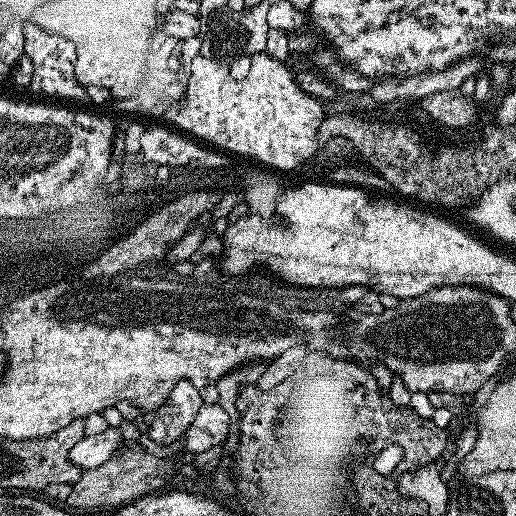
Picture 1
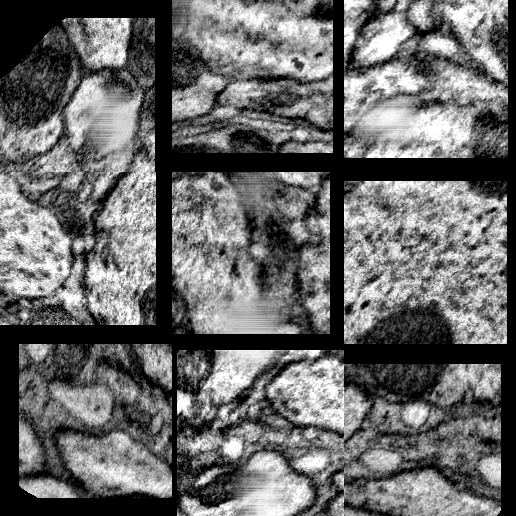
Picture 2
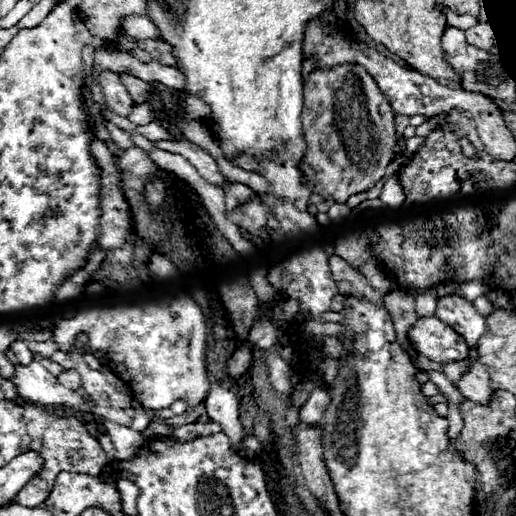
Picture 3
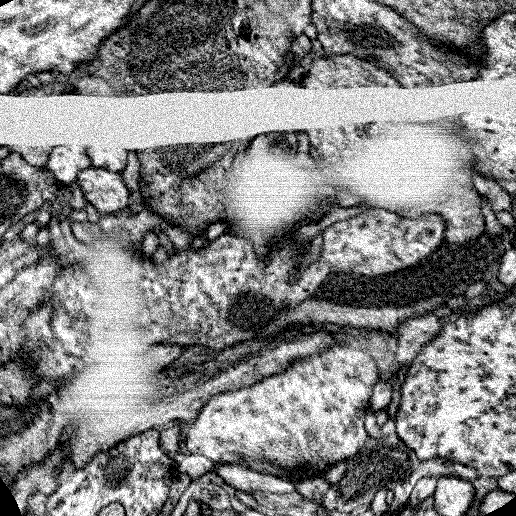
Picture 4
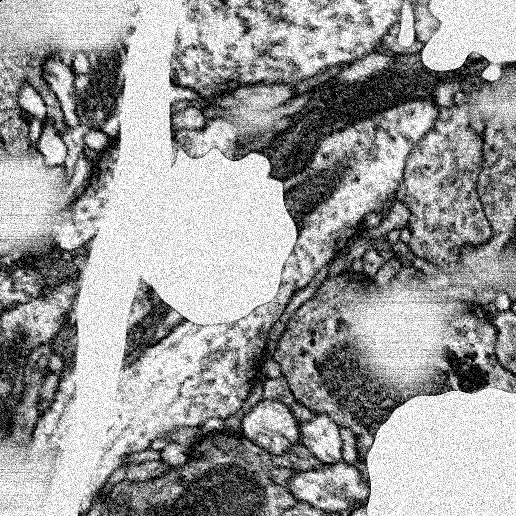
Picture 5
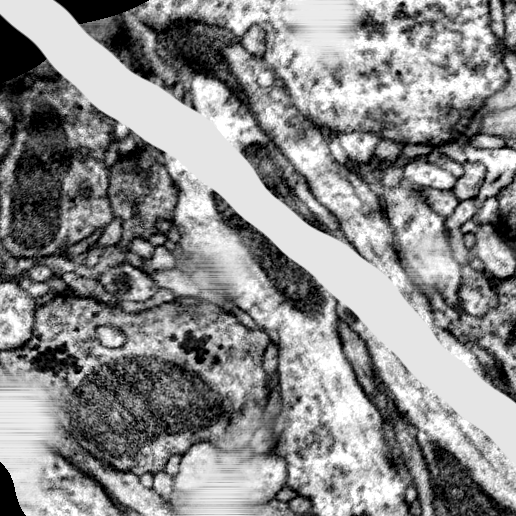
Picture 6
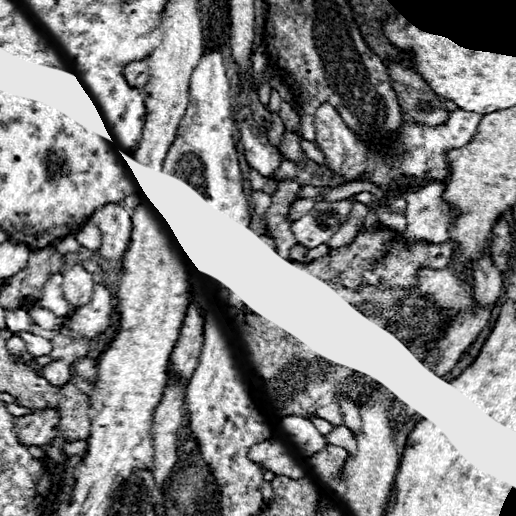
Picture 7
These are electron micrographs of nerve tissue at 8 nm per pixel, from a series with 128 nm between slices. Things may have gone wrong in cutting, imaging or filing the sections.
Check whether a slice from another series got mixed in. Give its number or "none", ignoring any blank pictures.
2

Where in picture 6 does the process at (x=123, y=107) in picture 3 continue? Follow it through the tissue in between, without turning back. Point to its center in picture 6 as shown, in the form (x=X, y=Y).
(x=252, y=39)

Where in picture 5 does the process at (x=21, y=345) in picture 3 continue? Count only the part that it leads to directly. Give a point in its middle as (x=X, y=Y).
(x=61, y=78)

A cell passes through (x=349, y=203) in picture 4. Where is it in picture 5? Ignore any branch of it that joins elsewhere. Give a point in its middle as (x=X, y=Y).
(x=399, y=216)

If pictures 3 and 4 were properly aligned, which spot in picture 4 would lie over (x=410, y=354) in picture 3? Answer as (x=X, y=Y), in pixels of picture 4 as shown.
(x=97, y=208)

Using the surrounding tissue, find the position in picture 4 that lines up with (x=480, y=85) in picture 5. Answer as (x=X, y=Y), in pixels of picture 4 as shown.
(x=509, y=186)

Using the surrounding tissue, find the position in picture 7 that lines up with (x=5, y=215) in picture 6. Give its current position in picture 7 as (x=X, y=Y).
(x=407, y=126)

